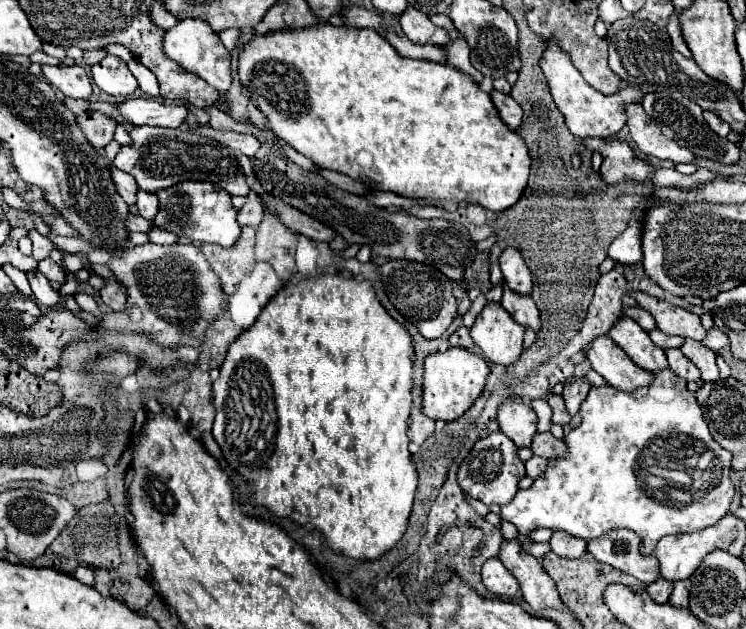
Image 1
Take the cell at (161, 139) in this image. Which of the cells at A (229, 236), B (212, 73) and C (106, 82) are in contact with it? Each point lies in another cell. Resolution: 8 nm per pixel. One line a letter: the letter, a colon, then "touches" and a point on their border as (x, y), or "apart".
A: touches (199, 181)
B: apart
C: apart

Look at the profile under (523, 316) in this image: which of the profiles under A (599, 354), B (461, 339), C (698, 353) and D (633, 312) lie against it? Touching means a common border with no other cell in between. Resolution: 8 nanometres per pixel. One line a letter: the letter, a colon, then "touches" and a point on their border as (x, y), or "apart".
A: apart
B: apart
C: apart
D: apart

